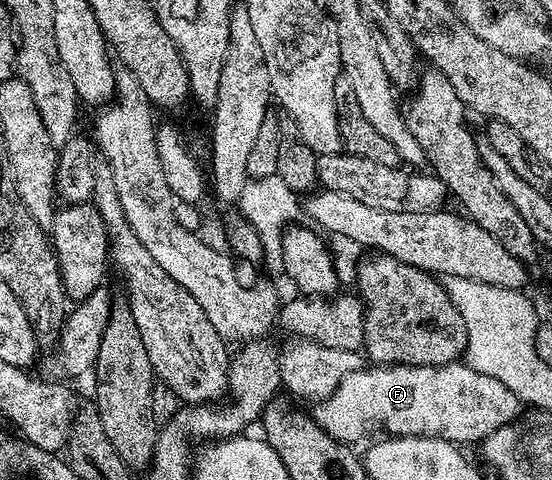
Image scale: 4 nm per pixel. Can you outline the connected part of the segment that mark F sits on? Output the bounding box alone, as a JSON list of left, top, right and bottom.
[310,360,522,444]

